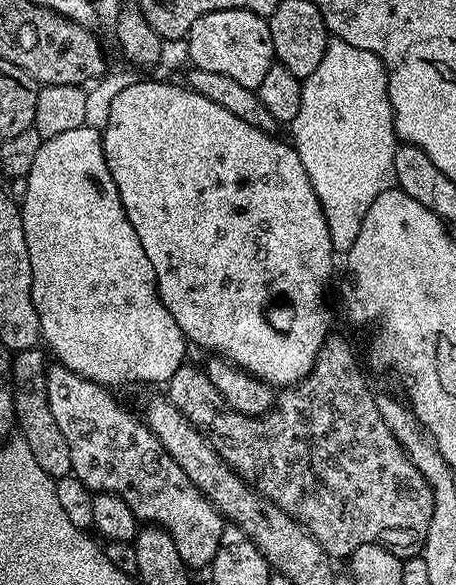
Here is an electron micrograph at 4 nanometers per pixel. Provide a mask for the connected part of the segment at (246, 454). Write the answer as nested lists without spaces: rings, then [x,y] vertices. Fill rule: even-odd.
[[[337,334],[328,336],[315,358],[311,371],[299,383],[278,391],[273,402],[273,409],[261,416],[248,416],[247,414],[239,414],[239,410],[231,410],[231,406],[227,406],[223,402],[223,394],[219,394],[219,390],[215,390],[215,386],[211,386],[211,378],[207,378],[204,367],[197,365],[196,368],[192,362],[182,364],[179,370],[175,370],[175,374],[171,374],[167,385],[167,395],[169,401],[186,418],[205,433],[206,440],[219,454],[219,458],[223,458],[223,462],[227,462],[233,467],[262,496],[267,497],[271,502],[275,502],[275,506],[279,506],[291,518],[298,520],[313,535],[315,542],[319,542],[319,546],[323,546],[323,550],[329,557],[338,558],[337,556],[342,556],[342,558],[348,558],[352,556],[355,550],[359,550],[359,546],[367,546],[368,544],[384,544],[386,548],[394,550],[402,550],[401,548],[413,550],[416,549],[413,548],[416,544],[418,547],[424,541],[427,526],[431,526],[433,488],[425,481],[420,470],[409,461],[409,455],[401,449],[400,442],[391,434],[387,422],[383,422],[383,418],[377,409],[374,393],[369,393],[369,388],[365,385],[365,378],[357,369],[357,358],[353,354],[353,348],[343,337],[337,336]]]

